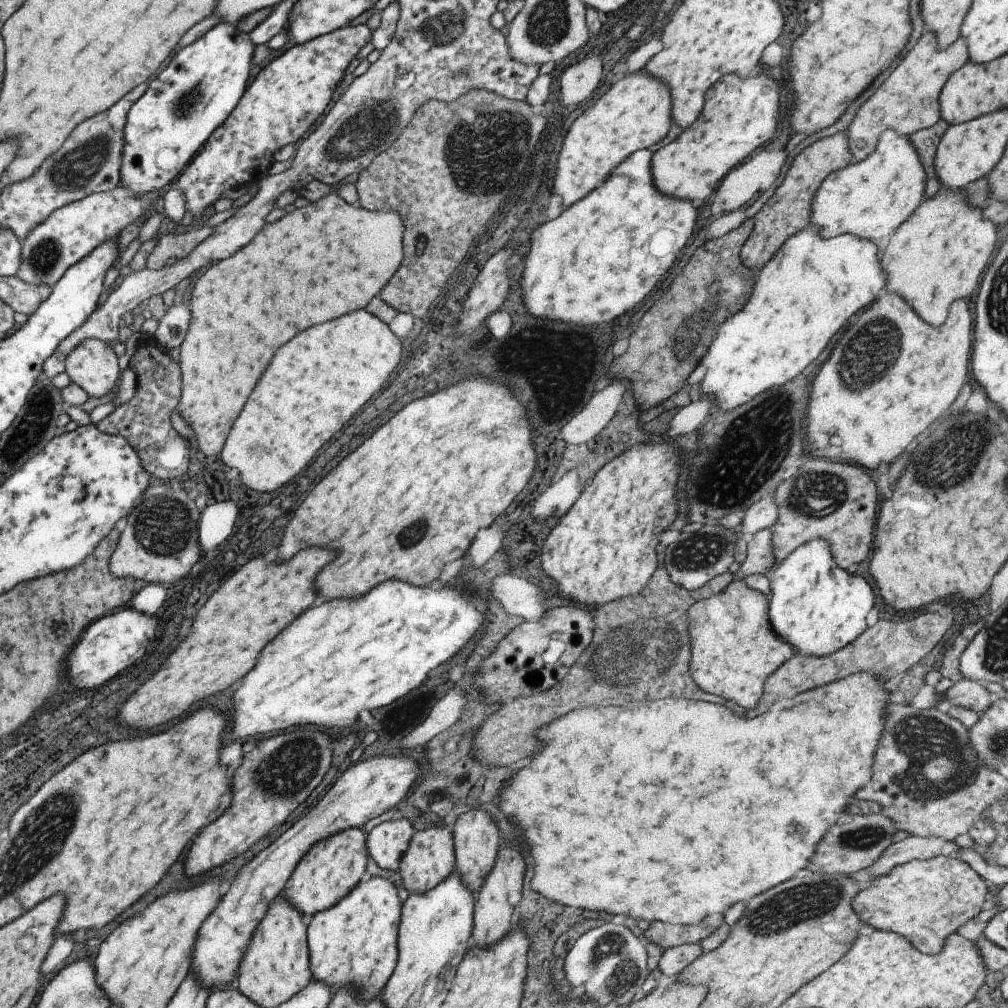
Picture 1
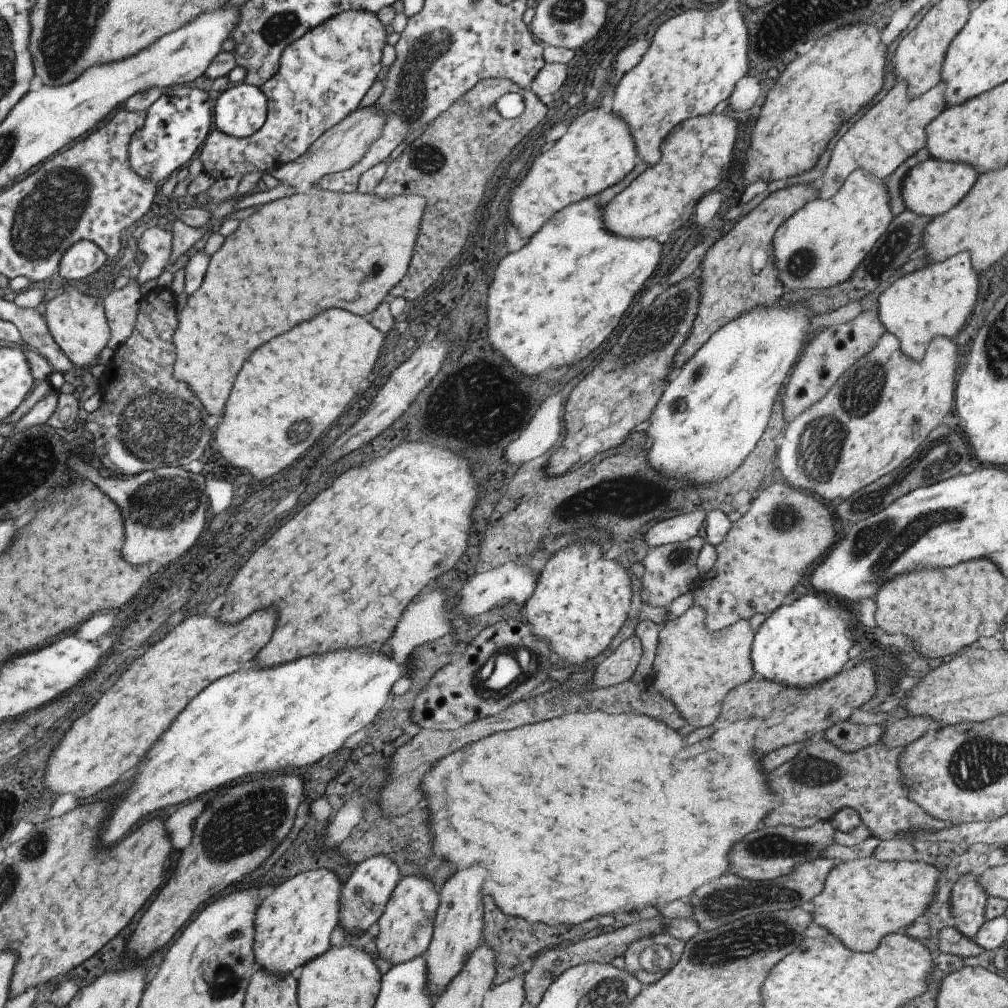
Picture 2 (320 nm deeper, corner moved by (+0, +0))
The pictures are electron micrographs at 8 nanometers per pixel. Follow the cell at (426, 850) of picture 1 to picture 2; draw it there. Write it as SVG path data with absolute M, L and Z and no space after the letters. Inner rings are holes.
M413 875L399 880L391 891L383 912L376 920L377 956L387 960L392 966L410 961L413 957L422 956L432 937L434 916L438 907L437 889L437 884Z

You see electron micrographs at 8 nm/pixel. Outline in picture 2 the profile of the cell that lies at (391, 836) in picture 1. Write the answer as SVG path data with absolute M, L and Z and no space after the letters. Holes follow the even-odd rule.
M386 856L369 857L355 865L350 876L341 884L338 896L337 922L343 932L354 935L356 940L359 934L376 922L400 879L397 865Z

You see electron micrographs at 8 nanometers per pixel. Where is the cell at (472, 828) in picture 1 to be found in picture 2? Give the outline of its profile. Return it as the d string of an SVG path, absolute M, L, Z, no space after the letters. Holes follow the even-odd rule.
M473 866L469 870L456 871L451 878L438 886L438 907L434 916L432 937L422 954L425 961L426 990L433 998L445 990L481 942L483 880L485 870L481 866Z

